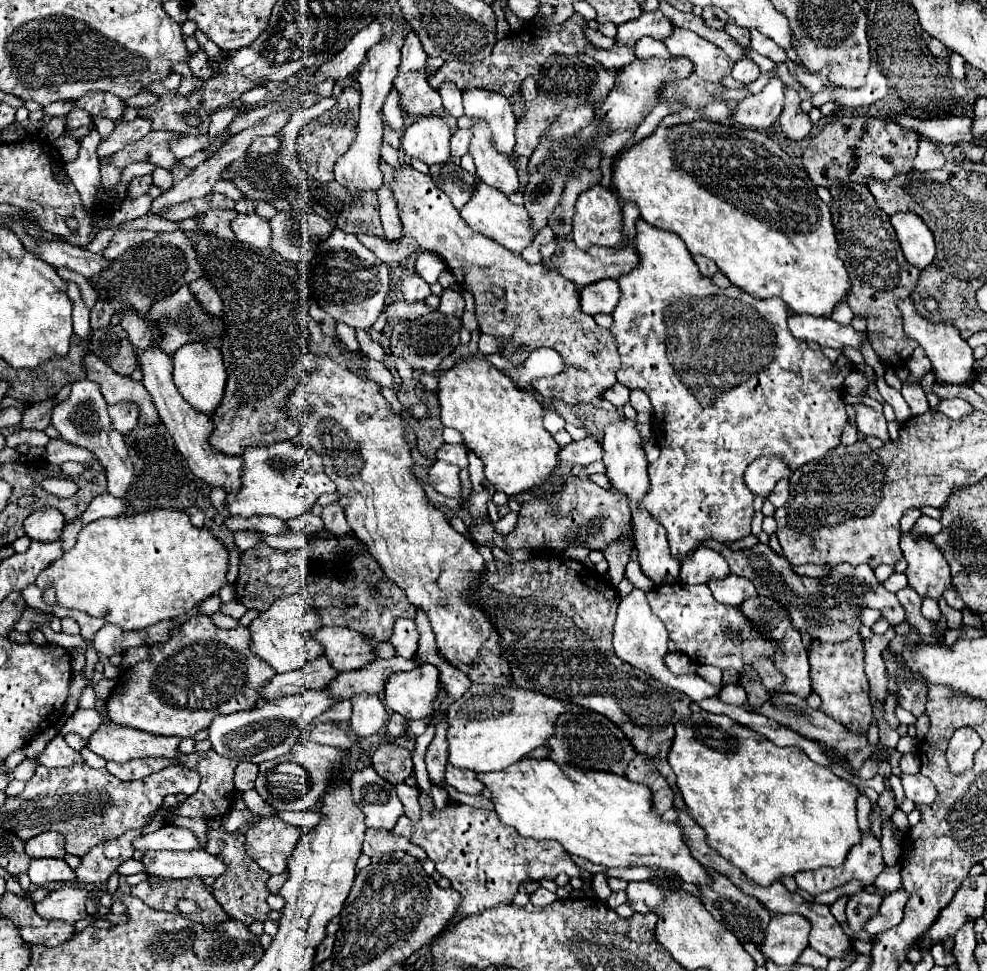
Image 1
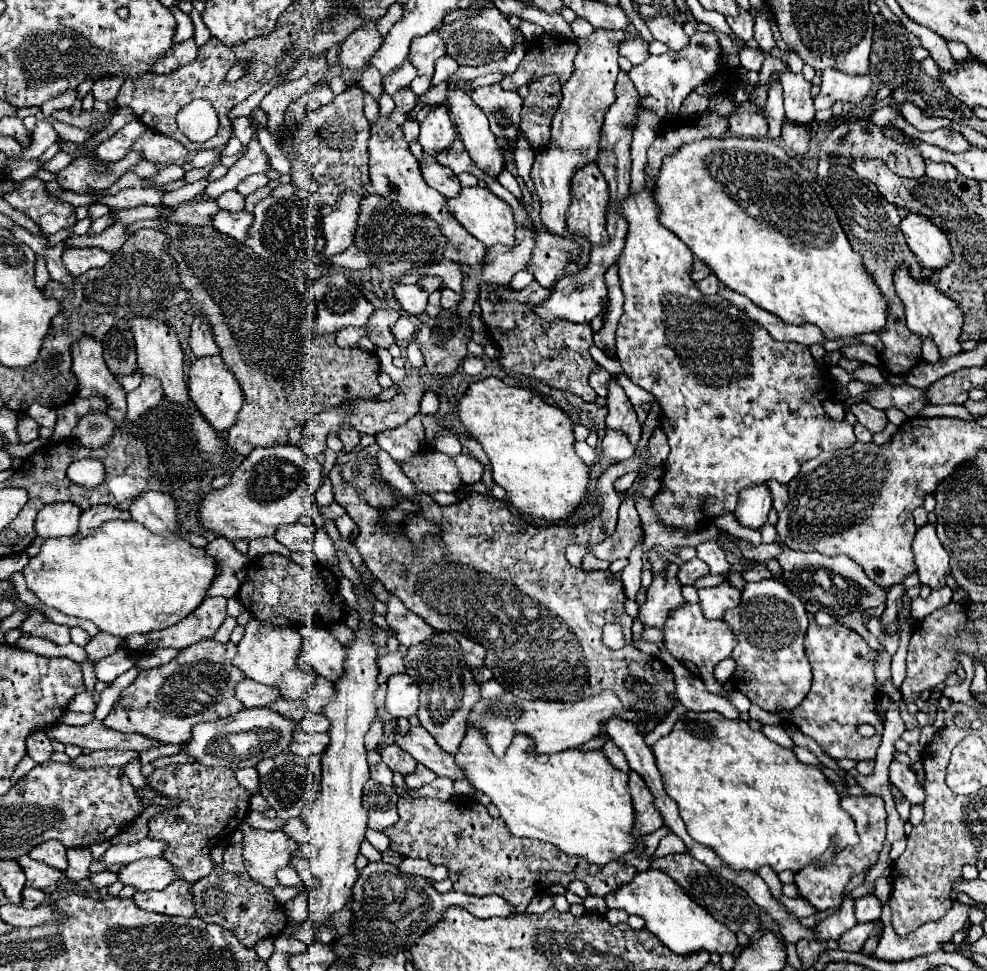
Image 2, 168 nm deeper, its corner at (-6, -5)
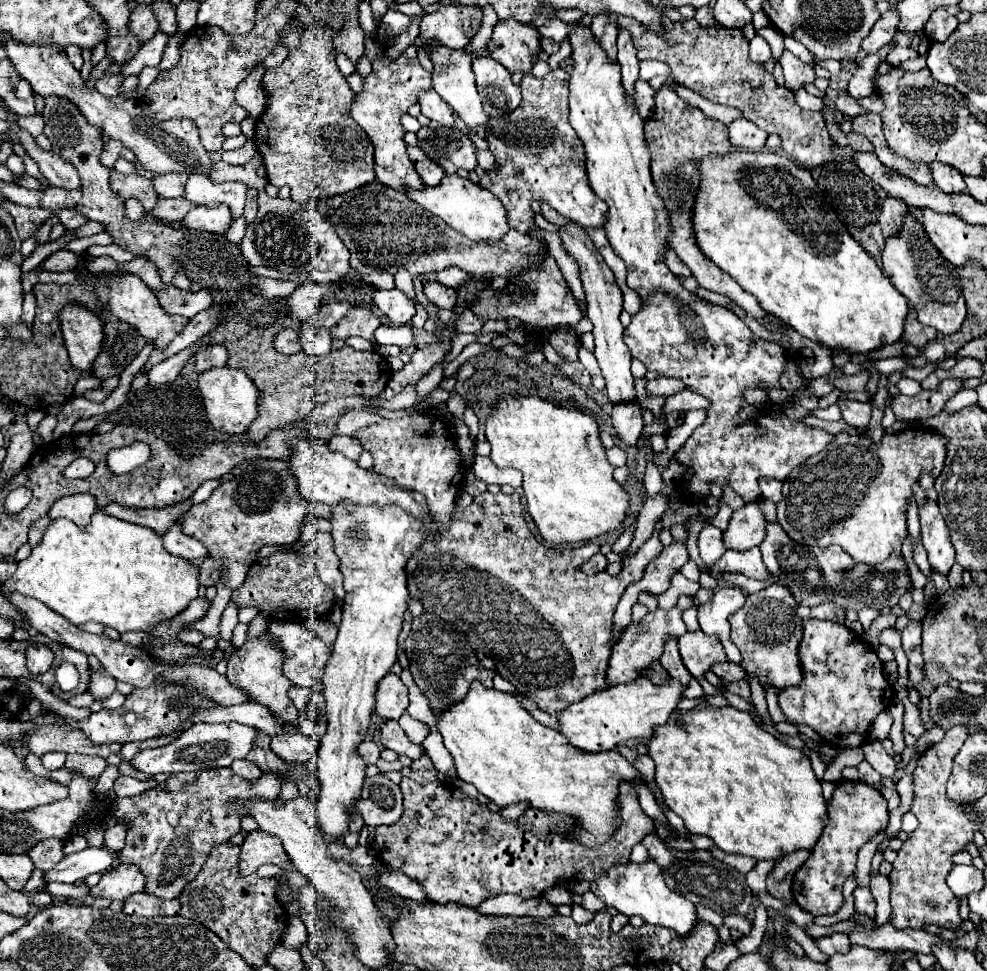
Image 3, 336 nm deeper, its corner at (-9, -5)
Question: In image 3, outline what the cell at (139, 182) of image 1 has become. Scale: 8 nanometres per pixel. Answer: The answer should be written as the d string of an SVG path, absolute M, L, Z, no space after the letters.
M66 233L66 235L63 235L56 241L49 242L37 247L29 257L25 258L24 262L22 263L22 273L34 270L51 254L58 251L59 249L63 249L68 242L74 240L75 238L76 236L73 234Z

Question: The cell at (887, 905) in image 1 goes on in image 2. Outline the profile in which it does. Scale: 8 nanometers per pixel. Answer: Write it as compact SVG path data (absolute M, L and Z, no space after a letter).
M855 924L851 930L847 930L839 938L839 950L845 950L845 952L861 952L865 940L871 934L879 934L879 932L883 932L883 928L879 928L875 924Z

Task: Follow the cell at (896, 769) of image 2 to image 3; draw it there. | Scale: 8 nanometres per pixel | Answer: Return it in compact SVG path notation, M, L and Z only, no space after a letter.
M866 740L866 744L862 746L866 760L872 764L872 768L876 772L880 772L884 778L892 778L898 770L898 764L894 762L894 758L882 748L880 740Z

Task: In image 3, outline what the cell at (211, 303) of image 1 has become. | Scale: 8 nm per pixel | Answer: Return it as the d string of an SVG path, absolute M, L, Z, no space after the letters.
M198 340L198 350L196 350L196 370L204 372L216 366L226 366L228 360L228 352L222 344L202 344L202 340Z

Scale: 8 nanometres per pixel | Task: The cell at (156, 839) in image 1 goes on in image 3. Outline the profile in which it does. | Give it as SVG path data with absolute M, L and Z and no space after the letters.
M86 848L82 852L66 856L56 868L44 872L48 882L78 882L84 880L88 874L104 872L112 868L114 860L120 860L120 852L112 852L106 848Z

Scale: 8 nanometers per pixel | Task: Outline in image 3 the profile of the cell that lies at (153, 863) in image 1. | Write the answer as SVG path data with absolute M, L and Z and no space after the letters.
M120 864L108 870L102 880L92 888L92 896L104 896L108 900L126 900L134 892L144 890L144 874L134 864Z

